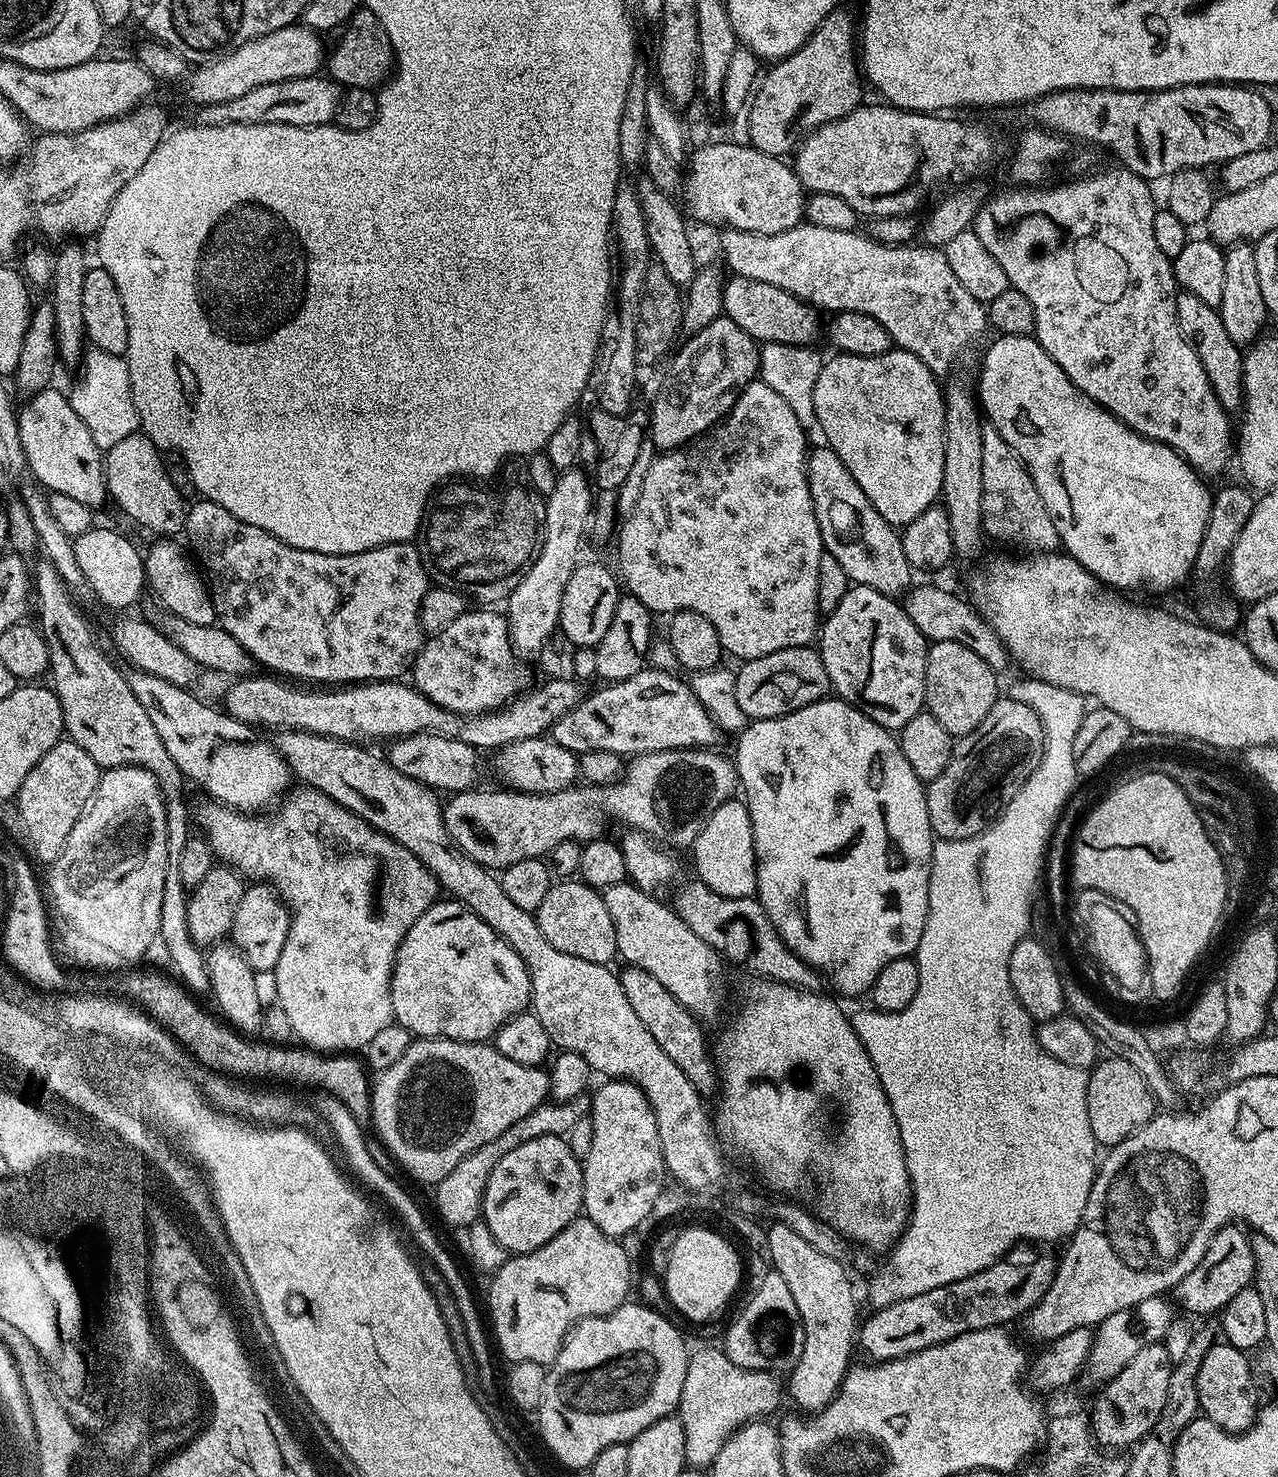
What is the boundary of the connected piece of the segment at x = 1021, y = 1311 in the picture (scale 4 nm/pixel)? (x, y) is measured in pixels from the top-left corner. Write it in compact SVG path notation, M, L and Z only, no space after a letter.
M1040 1256L1029 1264L1011 1264L1010 1261L1002 1259L978 1274L970 1274L970 1278L950 1282L950 1286L938 1286L938 1290L875 1309L871 1313L873 1316L859 1325L859 1351L864 1351L872 1362L893 1360L938 1346L967 1332L1019 1321L1046 1294L1056 1273L1057 1261L1048 1256Z

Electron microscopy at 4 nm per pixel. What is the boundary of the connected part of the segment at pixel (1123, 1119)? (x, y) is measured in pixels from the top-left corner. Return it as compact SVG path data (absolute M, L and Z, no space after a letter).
M1115 1058L1104 1059L1089 1071L1086 1110L1090 1110L1090 1130L1094 1130L1097 1145L1111 1146L1120 1144L1130 1138L1130 1134L1146 1126L1146 1122L1157 1115L1158 1105L1150 1086L1146 1086L1142 1074L1138 1074L1130 1062Z

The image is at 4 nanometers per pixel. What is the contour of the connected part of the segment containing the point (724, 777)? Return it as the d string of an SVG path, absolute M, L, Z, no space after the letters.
M686 748L678 752L647 752L641 756L633 756L627 761L620 777L613 784L600 786L573 786L561 792L535 795L531 792L476 792L469 790L457 792L452 800L443 805L444 825L448 837L457 848L461 848L474 862L478 862L489 870L503 870L514 862L522 862L526 858L544 858L558 846L558 842L578 840L587 842L601 839L604 832L604 812L612 820L617 820L628 830L646 834L657 844L663 844L673 850L691 849L698 838L702 826L728 800L738 792L736 765L720 753L720 750L703 748Z

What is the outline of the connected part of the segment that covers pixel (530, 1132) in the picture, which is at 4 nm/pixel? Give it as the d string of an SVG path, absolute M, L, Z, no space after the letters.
M585 1094L569 1100L542 1103L534 1110L530 1110L530 1114L526 1114L526 1118L518 1118L518 1122L514 1122L514 1126L509 1126L507 1130L502 1130L502 1134L498 1134L498 1138L494 1138L494 1142L486 1142L486 1146L482 1146L474 1154L462 1158L462 1162L458 1162L458 1166L454 1166L454 1170L450 1174L446 1174L446 1178L442 1178L440 1183L435 1185L437 1214L452 1228L463 1228L464 1230L475 1224L481 1219L484 1210L486 1182L490 1178L494 1166L498 1166L498 1162L502 1162L502 1158L506 1154L510 1154L510 1150L514 1150L514 1146L522 1146L522 1142L530 1142L534 1138L543 1136L567 1138L570 1130L574 1130L575 1124L589 1116L591 1110L591 1095Z

